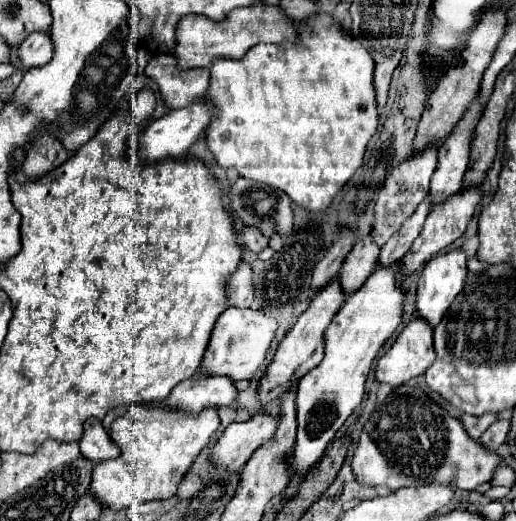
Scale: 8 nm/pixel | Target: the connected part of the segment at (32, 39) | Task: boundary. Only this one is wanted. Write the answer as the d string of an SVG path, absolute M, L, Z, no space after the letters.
M41 31L29 35L25 43L19 45L19 59L27 67L41 67L49 63L53 57L53 39L49 33L41 35Z

